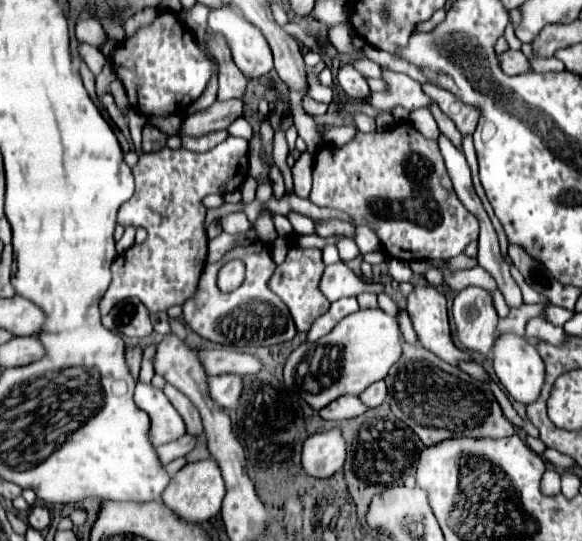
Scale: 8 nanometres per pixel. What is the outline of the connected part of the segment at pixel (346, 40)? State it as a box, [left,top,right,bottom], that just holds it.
[328,23,352,53]

